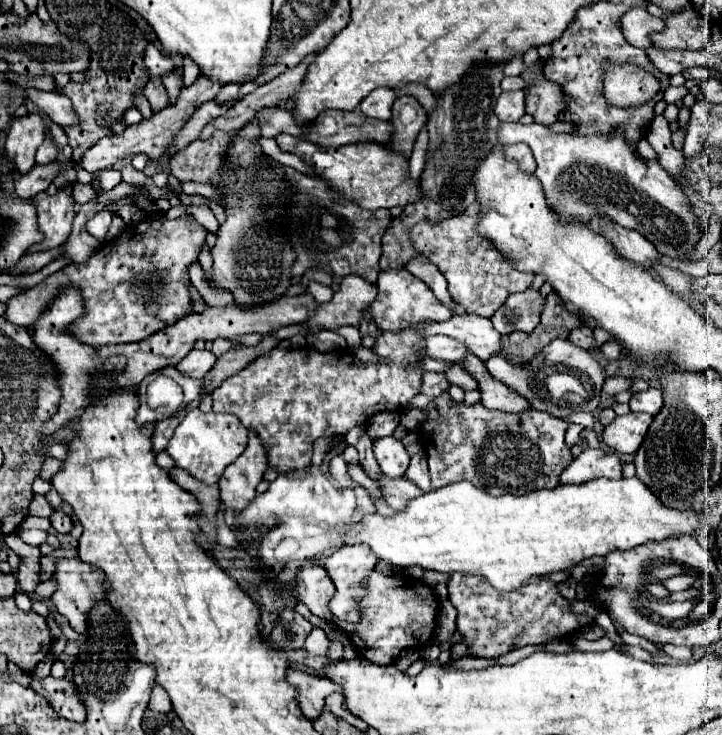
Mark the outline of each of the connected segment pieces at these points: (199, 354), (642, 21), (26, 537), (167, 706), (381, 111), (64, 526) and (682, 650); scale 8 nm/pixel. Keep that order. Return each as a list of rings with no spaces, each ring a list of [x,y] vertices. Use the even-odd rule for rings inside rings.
[[[192,350],[186,358],[182,358],[182,362],[176,366],[180,372],[200,378],[204,376],[216,362],[216,356],[212,354],[212,350]]]
[[[630,6],[622,16],[622,34],[624,38],[638,48],[650,46],[650,32],[664,28],[664,20],[652,16],[644,6]]]
[[[22,530],[20,532],[20,538],[32,546],[40,546],[42,542],[46,542],[46,536],[48,536],[48,532],[44,532],[44,530]]]
[[[154,686],[152,690],[152,698],[150,698],[150,706],[148,706],[152,712],[160,712],[160,714],[166,714],[168,710],[172,710],[172,704],[170,704],[170,698],[166,694],[166,690],[162,686]]]
[[[380,86],[378,90],[372,90],[362,102],[360,110],[368,118],[378,118],[378,120],[390,120],[390,108],[392,102],[396,100],[396,90]]]
[[[54,512],[52,516],[50,516],[50,522],[52,522],[52,528],[56,530],[56,532],[60,532],[60,534],[68,534],[70,530],[72,530],[72,520],[70,520],[70,516],[66,516],[64,512]]]
[[[666,644],[662,650],[664,650],[668,656],[672,656],[672,658],[676,658],[676,660],[680,660],[680,662],[688,662],[688,660],[692,660],[692,650],[690,650],[688,646]]]

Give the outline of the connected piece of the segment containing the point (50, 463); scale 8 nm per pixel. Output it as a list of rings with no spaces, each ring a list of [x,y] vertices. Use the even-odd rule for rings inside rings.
[[[48,458],[46,462],[44,462],[44,466],[42,466],[42,478],[46,481],[51,481],[52,476],[54,474],[58,474],[60,470],[62,470],[62,466],[64,466],[64,462],[62,460],[56,460],[56,458]]]

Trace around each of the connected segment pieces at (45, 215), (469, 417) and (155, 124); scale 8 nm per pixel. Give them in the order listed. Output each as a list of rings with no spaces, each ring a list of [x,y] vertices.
[[[40,192],[32,198],[32,204],[38,212],[38,230],[44,234],[44,240],[40,244],[30,246],[28,254],[40,252],[40,250],[52,250],[66,242],[72,230],[74,220],[74,200],[66,192],[56,192],[54,196],[48,196],[46,192]]]
[[[444,390],[444,394],[432,398],[432,402],[424,408],[424,416],[426,420],[418,428],[418,442],[428,458],[432,488],[444,486],[448,482],[468,480],[474,486],[484,488],[490,496],[524,496],[534,488],[556,488],[560,484],[560,472],[574,460],[570,446],[564,440],[570,422],[552,418],[550,414],[538,412],[534,408],[522,410],[520,414],[504,414],[500,410],[484,408],[480,402],[472,406],[454,402],[448,396],[448,390]]]
[[[200,76],[192,86],[188,88],[182,88],[180,96],[178,96],[178,102],[176,104],[170,104],[166,106],[162,112],[154,114],[150,120],[142,120],[138,126],[128,126],[122,136],[108,136],[108,138],[102,138],[98,144],[94,144],[80,160],[80,166],[88,172],[96,172],[96,170],[104,170],[104,168],[110,168],[114,164],[118,164],[120,160],[124,160],[126,156],[134,156],[134,154],[148,154],[148,158],[154,162],[158,160],[158,156],[162,156],[164,148],[172,142],[172,138],[176,136],[176,132],[180,132],[180,128],[188,122],[188,118],[194,114],[194,110],[202,104],[202,102],[208,102],[212,100],[218,90],[220,90],[222,84],[216,84],[216,82],[210,82],[208,78]]]

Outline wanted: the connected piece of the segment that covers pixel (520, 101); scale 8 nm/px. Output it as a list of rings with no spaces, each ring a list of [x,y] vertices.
[[[502,92],[496,106],[496,116],[500,122],[518,122],[526,112],[524,112],[524,92]]]

